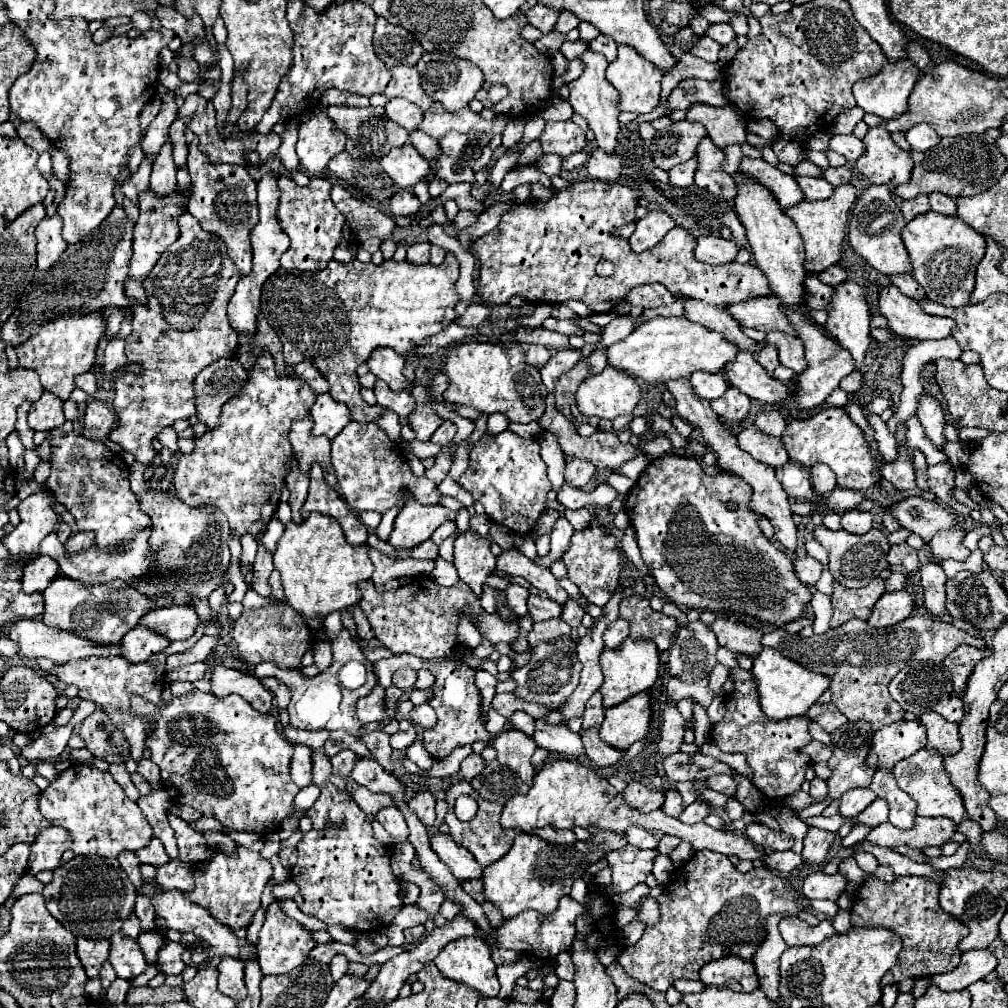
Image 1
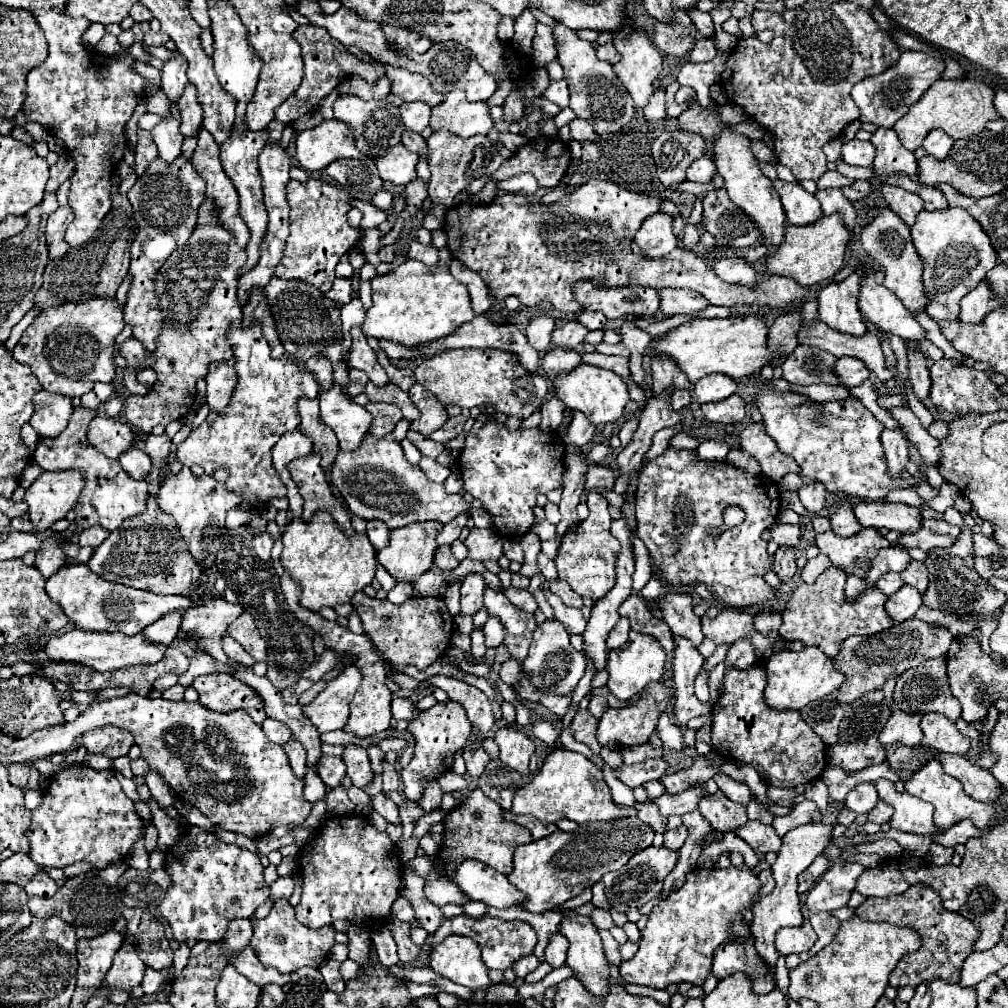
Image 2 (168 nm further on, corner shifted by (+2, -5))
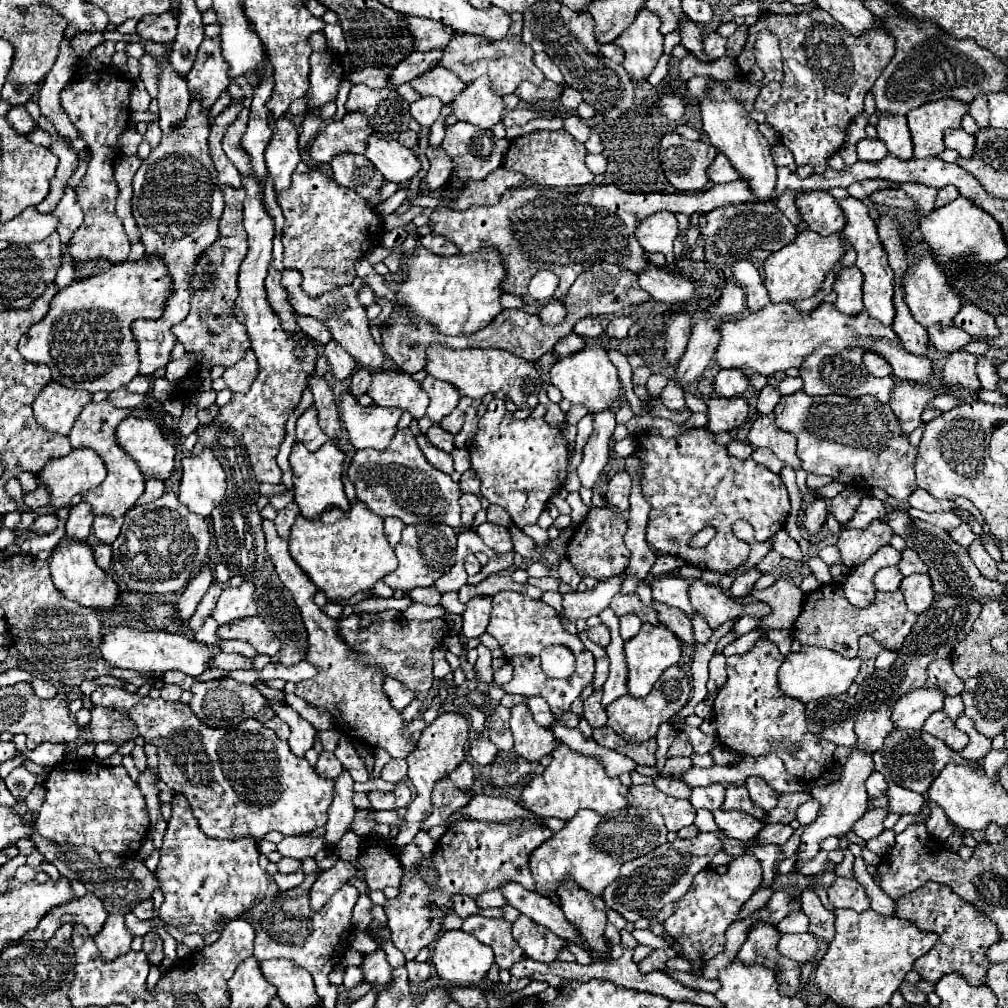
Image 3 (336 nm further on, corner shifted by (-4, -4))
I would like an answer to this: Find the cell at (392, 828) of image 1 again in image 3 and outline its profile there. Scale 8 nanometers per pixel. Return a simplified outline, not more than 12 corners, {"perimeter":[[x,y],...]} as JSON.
{"perimeter":[[370,792],[374,810],[394,810],[392,792]]}

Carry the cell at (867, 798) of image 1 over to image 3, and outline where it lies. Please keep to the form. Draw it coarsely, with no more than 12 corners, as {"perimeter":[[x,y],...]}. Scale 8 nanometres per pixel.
{"perimeter":[[880,772],[866,780],[870,800],[884,796],[888,784]]}

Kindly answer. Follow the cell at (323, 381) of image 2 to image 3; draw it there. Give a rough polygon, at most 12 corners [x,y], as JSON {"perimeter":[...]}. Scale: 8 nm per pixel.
{"perimeter":[[334,340],[324,346],[332,376],[344,380],[356,370],[354,358]]}

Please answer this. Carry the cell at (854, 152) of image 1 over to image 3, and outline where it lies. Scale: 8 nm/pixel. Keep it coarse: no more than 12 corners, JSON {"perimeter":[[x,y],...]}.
{"perimeter":[[864,138],[856,144],[858,160],[888,156],[880,140]]}

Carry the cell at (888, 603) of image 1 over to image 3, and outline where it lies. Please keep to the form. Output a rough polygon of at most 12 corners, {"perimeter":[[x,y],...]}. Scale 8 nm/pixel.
{"perimeter":[[924,574],[902,580],[910,612],[922,614],[934,602],[932,582]]}

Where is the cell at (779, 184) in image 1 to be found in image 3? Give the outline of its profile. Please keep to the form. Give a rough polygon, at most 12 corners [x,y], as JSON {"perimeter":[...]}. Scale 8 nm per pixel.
{"perimeter":[[820,190],[796,194],[802,222],[828,236],[844,228],[838,202]]}

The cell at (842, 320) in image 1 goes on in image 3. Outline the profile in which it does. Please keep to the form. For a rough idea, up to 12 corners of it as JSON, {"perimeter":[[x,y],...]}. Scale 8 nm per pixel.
{"perimeter":[[842,268],[834,280],[834,306],[860,314],[862,272]]}

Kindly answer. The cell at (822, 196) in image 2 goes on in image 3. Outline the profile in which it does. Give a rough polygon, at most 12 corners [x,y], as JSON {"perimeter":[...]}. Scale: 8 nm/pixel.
{"perimeter":[[838,200],[858,252],[864,308],[894,324],[894,272],[862,200]]}

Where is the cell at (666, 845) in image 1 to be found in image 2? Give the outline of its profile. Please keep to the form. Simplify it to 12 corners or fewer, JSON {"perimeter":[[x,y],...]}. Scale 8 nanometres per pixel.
{"perimeter":[[684,825],[664,833],[664,845],[678,851],[688,837]]}

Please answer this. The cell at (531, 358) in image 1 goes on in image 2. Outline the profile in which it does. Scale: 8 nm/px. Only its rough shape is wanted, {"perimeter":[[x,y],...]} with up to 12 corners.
{"perimeter":[[536,313],[526,327],[528,343],[536,351],[550,347],[556,327],[552,313]]}

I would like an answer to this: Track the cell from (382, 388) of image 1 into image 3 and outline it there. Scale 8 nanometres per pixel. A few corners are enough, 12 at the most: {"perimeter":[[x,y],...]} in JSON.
{"perimeter":[[372,372],[368,388],[378,406],[426,414],[428,396],[410,374]]}

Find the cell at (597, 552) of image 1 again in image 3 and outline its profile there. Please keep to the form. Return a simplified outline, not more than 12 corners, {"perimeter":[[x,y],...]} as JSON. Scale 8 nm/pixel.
{"perimeter":[[592,506],[566,546],[580,576],[622,576],[626,520]]}

